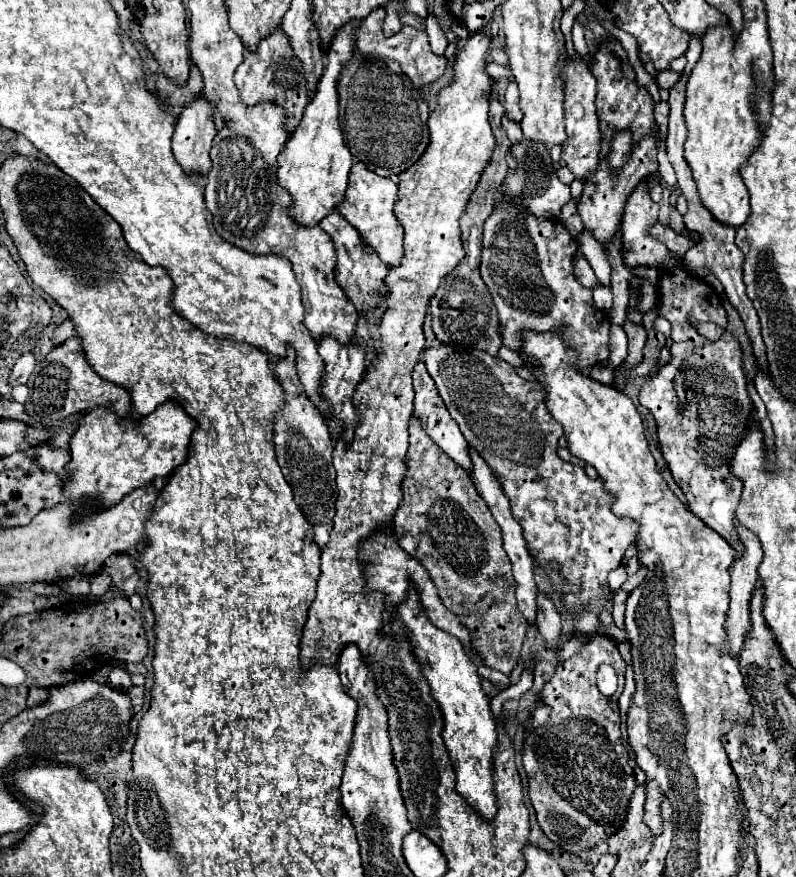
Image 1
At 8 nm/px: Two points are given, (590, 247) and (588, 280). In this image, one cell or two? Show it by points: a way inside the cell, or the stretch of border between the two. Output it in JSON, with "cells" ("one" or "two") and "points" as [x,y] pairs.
{"cells":"two","points":[[579,249],[590,263],[592,270],[596,273],[600,285]]}

